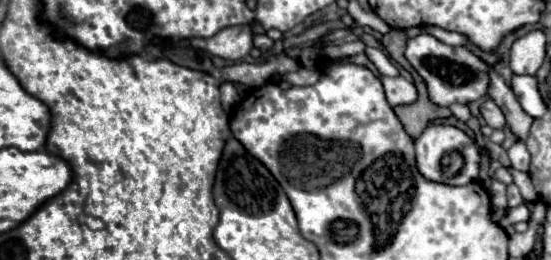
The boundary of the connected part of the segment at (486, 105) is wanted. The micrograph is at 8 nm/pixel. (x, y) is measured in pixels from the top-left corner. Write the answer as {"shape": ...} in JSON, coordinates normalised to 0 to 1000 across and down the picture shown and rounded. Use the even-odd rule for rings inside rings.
{"shape":[[[880,381],[877,404],[873,404],[873,442],[877,442],[877,458],[880,458],[880,473],[884,473],[887,488],[895,488],[895,496],[913,496],[913,488],[917,488],[917,442],[913,442],[913,427],[902,412],[898,388]]]}

